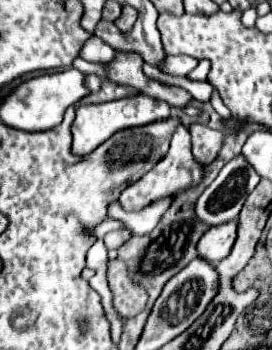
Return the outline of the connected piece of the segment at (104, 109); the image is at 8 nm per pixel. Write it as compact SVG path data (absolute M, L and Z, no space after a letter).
M147 95L123 97L117 101L99 103L99 105L81 105L81 107L77 107L77 117L71 126L72 152L77 153L77 155L87 155L93 149L97 149L103 141L107 141L113 133L117 133L121 129L147 125L151 121L159 121L159 119L167 119L167 117L169 117L169 105L161 99L153 99Z

